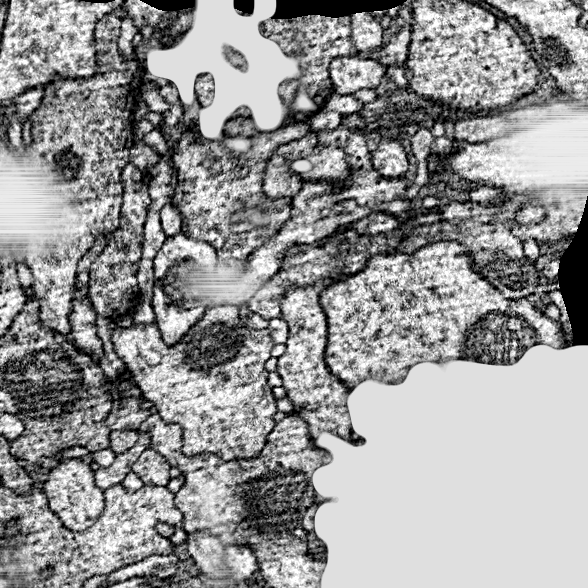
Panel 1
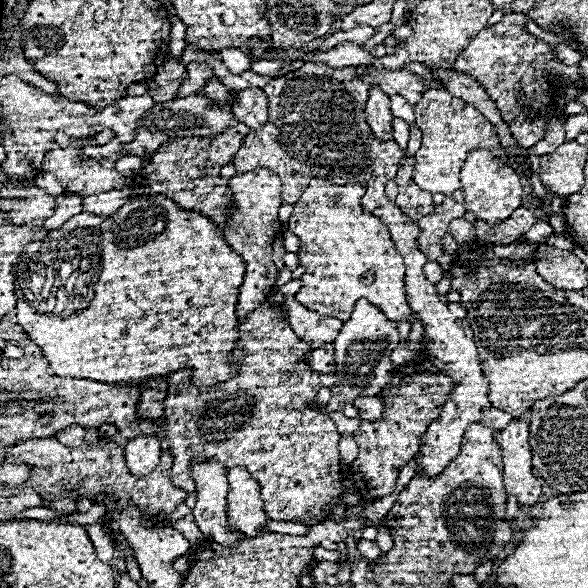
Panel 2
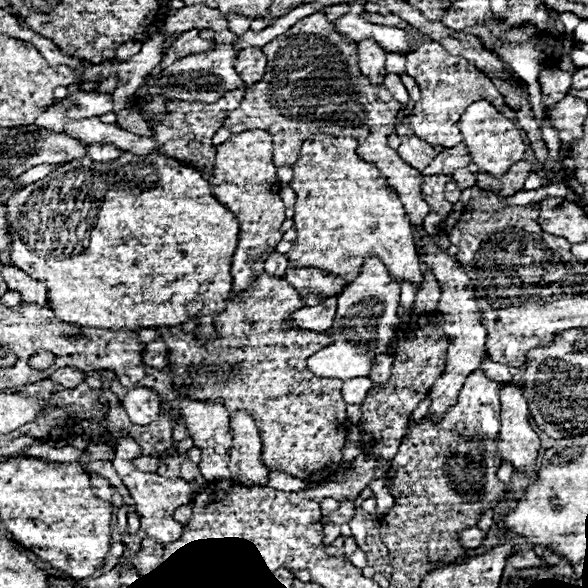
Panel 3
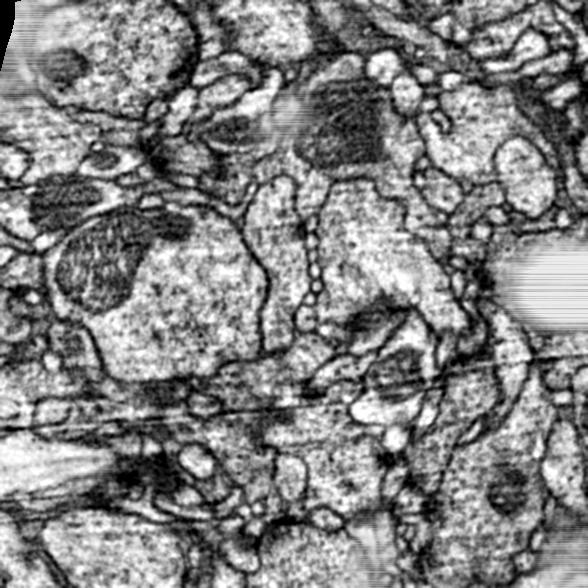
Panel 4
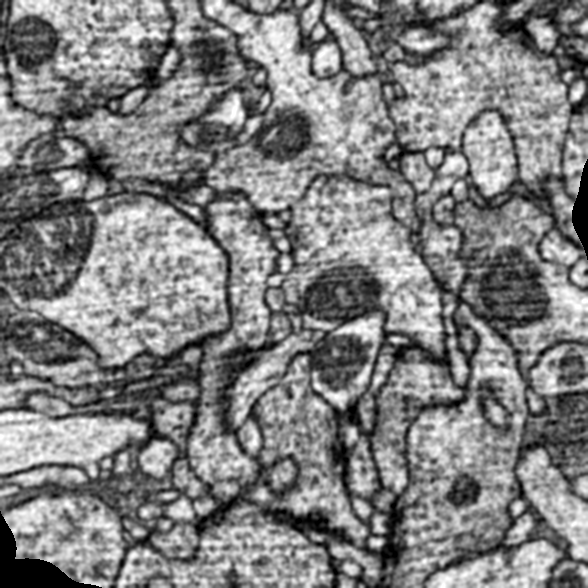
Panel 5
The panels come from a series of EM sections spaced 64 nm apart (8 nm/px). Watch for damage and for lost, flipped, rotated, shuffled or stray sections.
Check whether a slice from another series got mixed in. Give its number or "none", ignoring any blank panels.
none

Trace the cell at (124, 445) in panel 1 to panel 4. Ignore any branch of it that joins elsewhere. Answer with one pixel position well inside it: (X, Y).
(482, 231)

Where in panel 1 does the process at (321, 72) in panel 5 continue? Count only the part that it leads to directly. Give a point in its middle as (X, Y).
(239, 560)

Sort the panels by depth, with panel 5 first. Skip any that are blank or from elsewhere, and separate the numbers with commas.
5, 1, 4, 3, 2

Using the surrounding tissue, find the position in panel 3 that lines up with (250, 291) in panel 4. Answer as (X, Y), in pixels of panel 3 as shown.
(218, 239)

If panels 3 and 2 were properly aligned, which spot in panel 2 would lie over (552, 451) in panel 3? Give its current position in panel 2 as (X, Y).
(556, 500)

